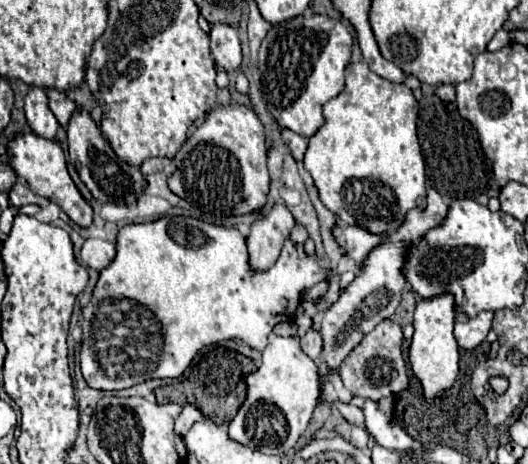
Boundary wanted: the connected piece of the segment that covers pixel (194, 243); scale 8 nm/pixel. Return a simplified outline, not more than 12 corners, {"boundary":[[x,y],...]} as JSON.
{"boundary":[[128,224],[82,310],[96,390],[178,378],[204,348],[262,352],[326,278],[236,228]]}

